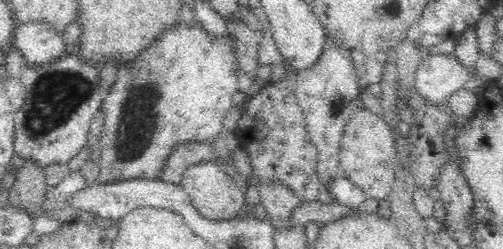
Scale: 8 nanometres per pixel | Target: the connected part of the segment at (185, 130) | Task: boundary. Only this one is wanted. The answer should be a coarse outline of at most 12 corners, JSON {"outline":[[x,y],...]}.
{"outline":[[177,25],[117,67],[99,184],[158,180],[238,93],[230,36]]}

